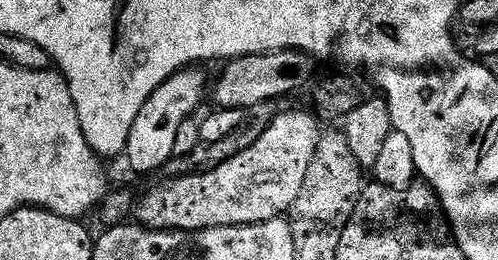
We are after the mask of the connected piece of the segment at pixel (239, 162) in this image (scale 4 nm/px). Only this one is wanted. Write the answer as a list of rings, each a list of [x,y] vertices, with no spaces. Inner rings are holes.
[[[292,109],[289,113],[277,112],[270,127],[262,131],[262,139],[258,139],[254,147],[246,147],[246,151],[234,155],[234,159],[222,163],[222,167],[214,167],[214,171],[189,177],[161,180],[161,185],[154,186],[144,198],[139,198],[134,210],[135,220],[145,229],[177,229],[183,233],[193,233],[214,227],[257,225],[263,221],[273,221],[276,217],[284,217],[292,208],[294,199],[298,199],[298,191],[302,191],[306,171],[310,171],[310,163],[314,159],[314,151],[318,151],[322,136],[320,124],[321,118],[312,111],[303,113],[300,109]]]

